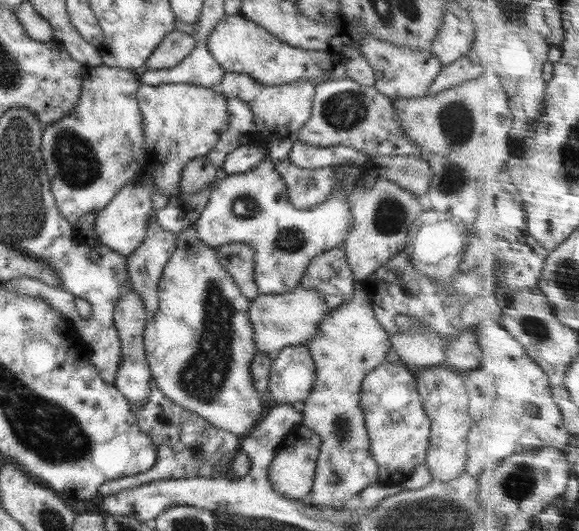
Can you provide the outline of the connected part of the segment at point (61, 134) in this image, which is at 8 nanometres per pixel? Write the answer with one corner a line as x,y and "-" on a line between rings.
103,64
88,67
87,73
81,82
81,98
79,104
61,120
51,122
42,128
41,155
45,159
45,169
51,181
51,193
55,197
57,209
69,223
75,236
81,242
99,246
95,218
97,214
113,200
116,192
124,184
131,181
138,182
143,176
145,164
145,129
143,129
143,115
137,102
139,86
137,73
117,67
108,67

